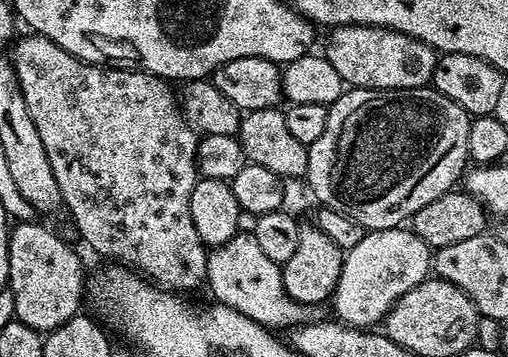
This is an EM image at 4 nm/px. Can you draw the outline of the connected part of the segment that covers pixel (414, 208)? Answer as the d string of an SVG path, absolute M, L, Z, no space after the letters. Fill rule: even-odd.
M431 84L419 86L418 88L402 88L401 90L357 90L355 88L345 89L344 94L333 106L328 107L326 116L326 128L322 136L314 140L314 144L308 147L308 173L306 175L307 189L314 196L318 196L321 207L328 207L342 216L363 226L365 231L369 230L395 230L401 224L407 223L418 212L418 208L426 208L426 204L438 200L438 196L448 193L461 181L466 167L469 165L468 149L466 139L470 132L472 118L460 107L450 100L450 96L442 96Z

